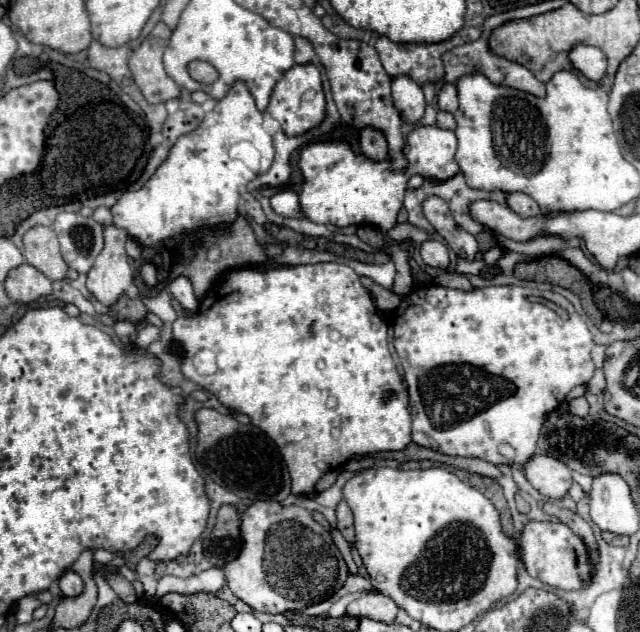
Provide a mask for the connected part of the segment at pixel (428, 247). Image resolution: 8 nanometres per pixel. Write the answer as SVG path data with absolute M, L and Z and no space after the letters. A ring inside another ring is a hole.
M426 240L420 248L420 254L422 254L422 260L428 266L434 266L434 268L440 268L440 270L446 270L450 266L448 248L438 240Z

